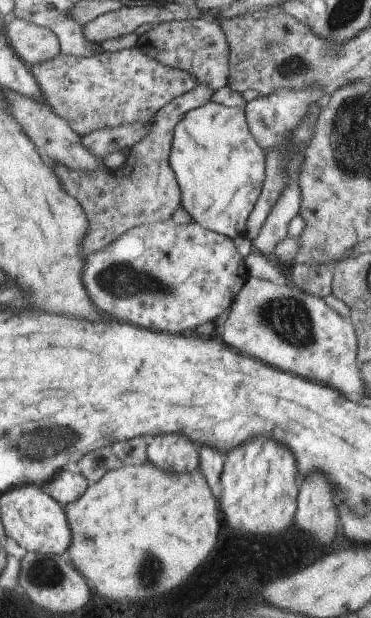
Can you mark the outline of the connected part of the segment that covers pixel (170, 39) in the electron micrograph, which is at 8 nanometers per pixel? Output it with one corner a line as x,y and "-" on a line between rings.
187,18
165,22
153,28
149,34
141,38
139,48
143,48
151,58
161,60
165,66
185,70
197,78
197,84
209,84
217,90
225,88
229,82
229,68
231,68
231,44
229,36
223,26
219,26
211,18

